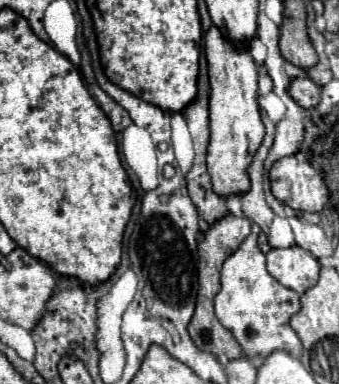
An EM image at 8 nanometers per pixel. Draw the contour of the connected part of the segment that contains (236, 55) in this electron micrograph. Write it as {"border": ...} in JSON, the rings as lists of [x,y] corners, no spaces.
{"border":[[[211,25],[205,33],[205,57],[209,67],[209,125],[211,139],[207,151],[207,171],[215,193],[227,197],[231,193],[245,193],[249,179],[245,175],[253,153],[263,141],[265,127],[259,117],[257,103],[257,65],[249,53],[249,45],[227,39],[219,27]]]}

